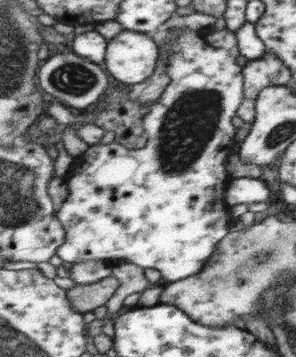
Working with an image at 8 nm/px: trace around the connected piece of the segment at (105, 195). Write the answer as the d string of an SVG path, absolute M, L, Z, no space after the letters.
M172 27L166 29L166 31L173 34L171 38L167 38L169 42L167 42L166 50L169 56L167 73L170 82L160 98L149 106L150 110L142 121L146 132L146 145L144 148L128 150L126 146L118 144L115 140L108 145L89 145L88 150L80 156L80 166L70 174L70 178L65 182L69 193L61 208L57 211L57 220L62 224L65 231L65 241L55 252L64 262L104 260L117 264L125 261L141 266L143 269L156 268L160 271L161 278L164 281L167 281L167 283L176 282L193 274L198 274L212 256L212 253L215 252L216 245L229 234L228 222L230 222L231 213L230 206L225 201L225 192L230 178L226 172L225 164L236 143L234 139L236 129L232 125L232 118L237 116L237 110L240 109L244 101L242 66L236 62L236 58L240 56L237 40L233 31L227 27L220 31L215 31L213 28L194 31Z

